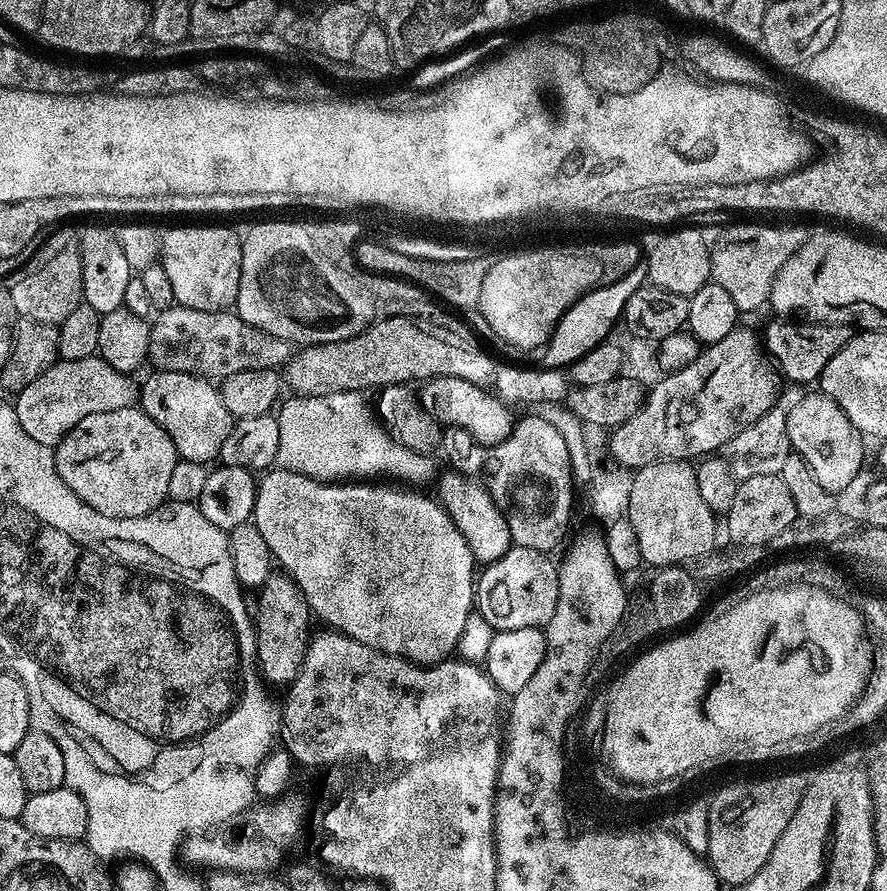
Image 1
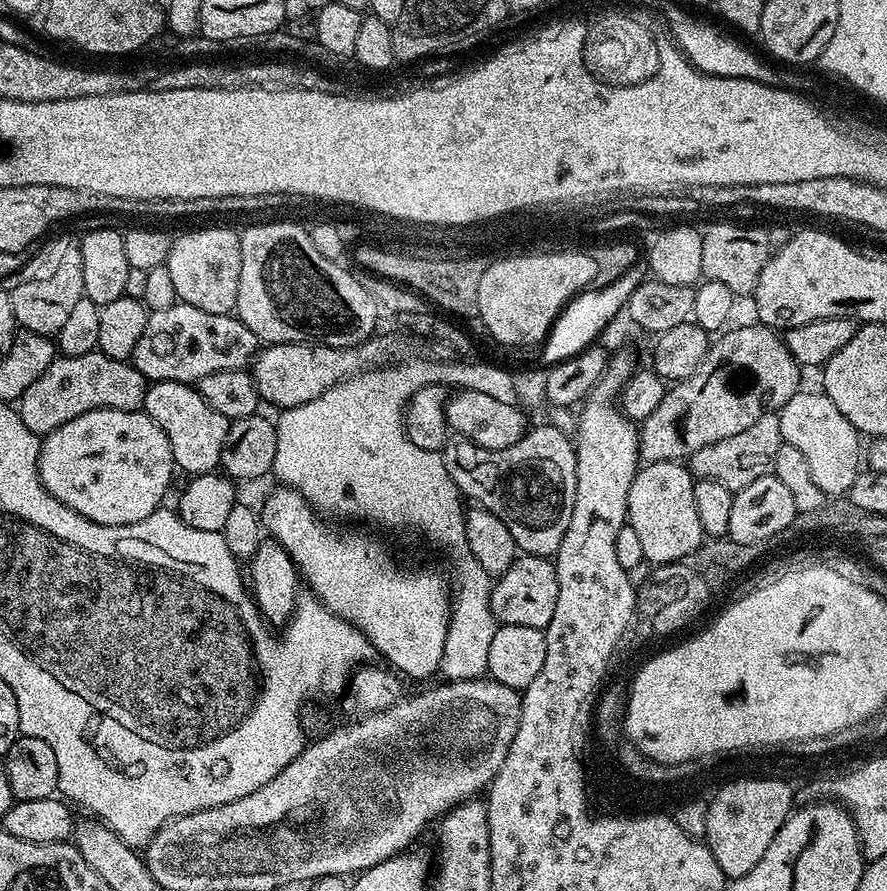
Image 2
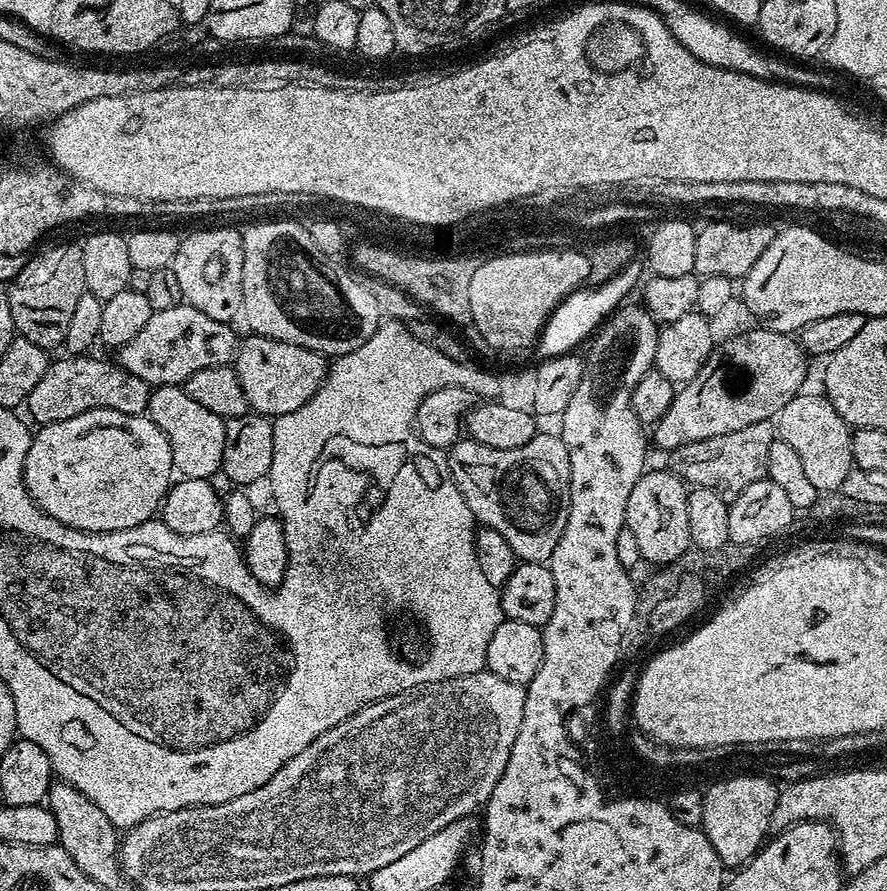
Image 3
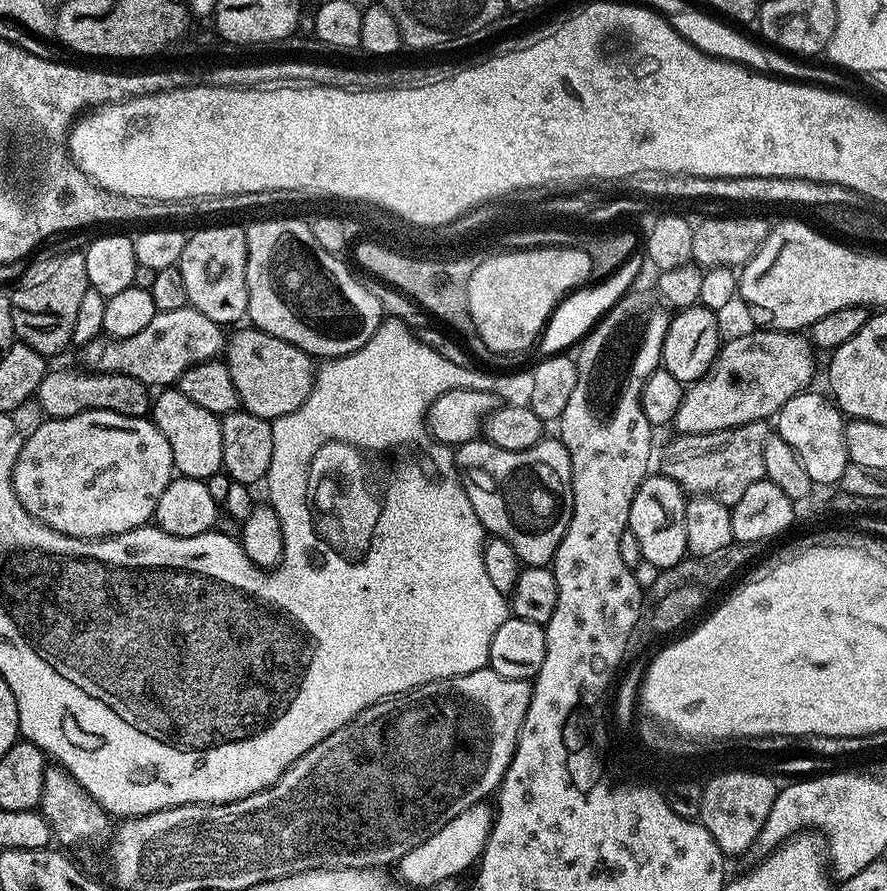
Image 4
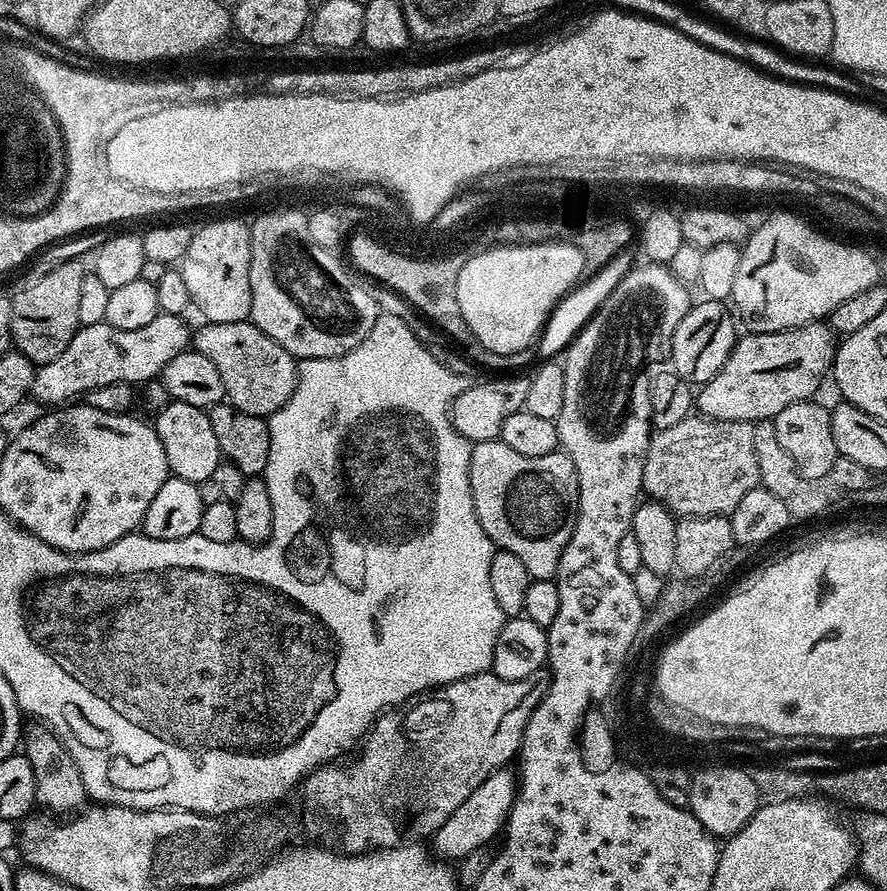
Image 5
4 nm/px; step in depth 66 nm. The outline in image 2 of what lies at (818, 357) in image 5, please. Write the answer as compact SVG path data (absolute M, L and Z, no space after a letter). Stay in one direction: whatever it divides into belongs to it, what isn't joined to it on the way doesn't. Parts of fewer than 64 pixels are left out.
M759 322L731 328L711 341L702 366L698 366L698 370L694 370L690 378L675 381L665 391L662 402L658 402L658 410L654 410L654 414L650 414L650 418L639 425L641 461L683 461L690 458L698 450L702 450L702 446L722 442L722 438L730 438L733 434L746 430L768 412L779 413L780 408L786 406L786 402L790 402L796 392L801 391L801 365L796 363L788 347L784 345L779 331Z

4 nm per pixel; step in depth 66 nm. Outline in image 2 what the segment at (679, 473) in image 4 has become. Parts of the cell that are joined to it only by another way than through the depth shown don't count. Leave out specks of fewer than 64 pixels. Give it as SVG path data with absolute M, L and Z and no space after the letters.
M768 412L746 430L733 434L730 438L722 438L722 442L702 446L702 450L698 450L690 457L690 471L693 477L701 480L722 482L735 494L740 489L750 486L750 482L772 472L772 463L781 443L780 417L775 412Z

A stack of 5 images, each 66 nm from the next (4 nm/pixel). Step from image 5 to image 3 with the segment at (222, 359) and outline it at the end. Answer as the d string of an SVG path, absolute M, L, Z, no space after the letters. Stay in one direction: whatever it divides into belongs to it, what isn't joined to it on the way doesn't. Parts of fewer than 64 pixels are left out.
M248 334L239 341L234 357L234 367L238 374L238 382L242 384L242 394L246 394L249 409L257 416L275 418L282 414L290 414L298 410L320 389L320 383L328 375L329 361L321 352L315 352L302 346L287 344L274 338L266 338L255 334Z

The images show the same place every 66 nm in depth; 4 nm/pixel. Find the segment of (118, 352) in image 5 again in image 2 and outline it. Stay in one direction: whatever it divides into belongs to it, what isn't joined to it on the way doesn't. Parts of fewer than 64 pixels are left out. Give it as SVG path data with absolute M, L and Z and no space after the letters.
M178 302L170 306L170 310L149 312L146 330L142 330L138 346L134 346L130 363L149 382L173 380L195 385L206 378L206 374L214 374L218 370L247 369L255 360L261 344L239 316L206 314L206 310Z

